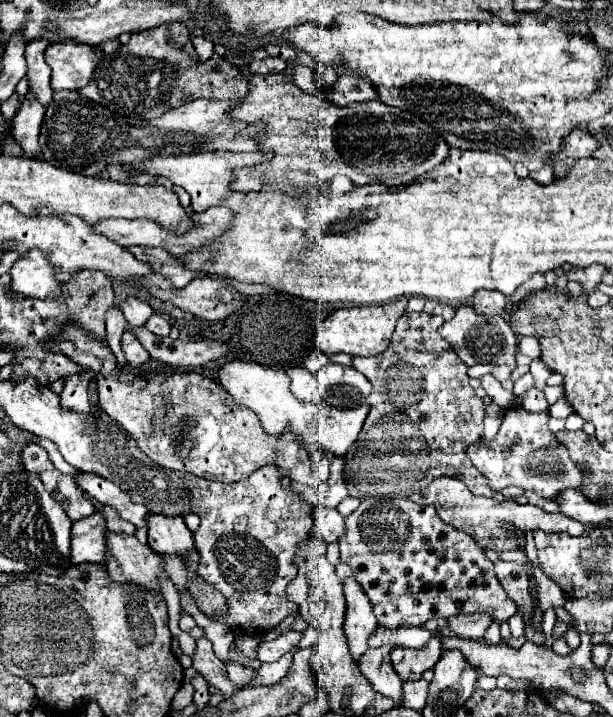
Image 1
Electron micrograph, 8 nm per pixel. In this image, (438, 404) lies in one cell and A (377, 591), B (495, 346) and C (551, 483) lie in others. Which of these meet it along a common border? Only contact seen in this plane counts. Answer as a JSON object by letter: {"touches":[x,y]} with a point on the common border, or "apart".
{"A":{"touches":[384,498]},"B":{"touches":[451,345]},"C":{"touches":[476,467]}}

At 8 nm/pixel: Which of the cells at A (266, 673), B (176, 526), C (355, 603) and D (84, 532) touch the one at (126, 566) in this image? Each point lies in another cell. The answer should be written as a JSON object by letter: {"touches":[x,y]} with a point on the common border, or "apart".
{"A":"apart","B":{"touches":[153,550]},"C":"apart","D":{"touches":[106,546]}}

